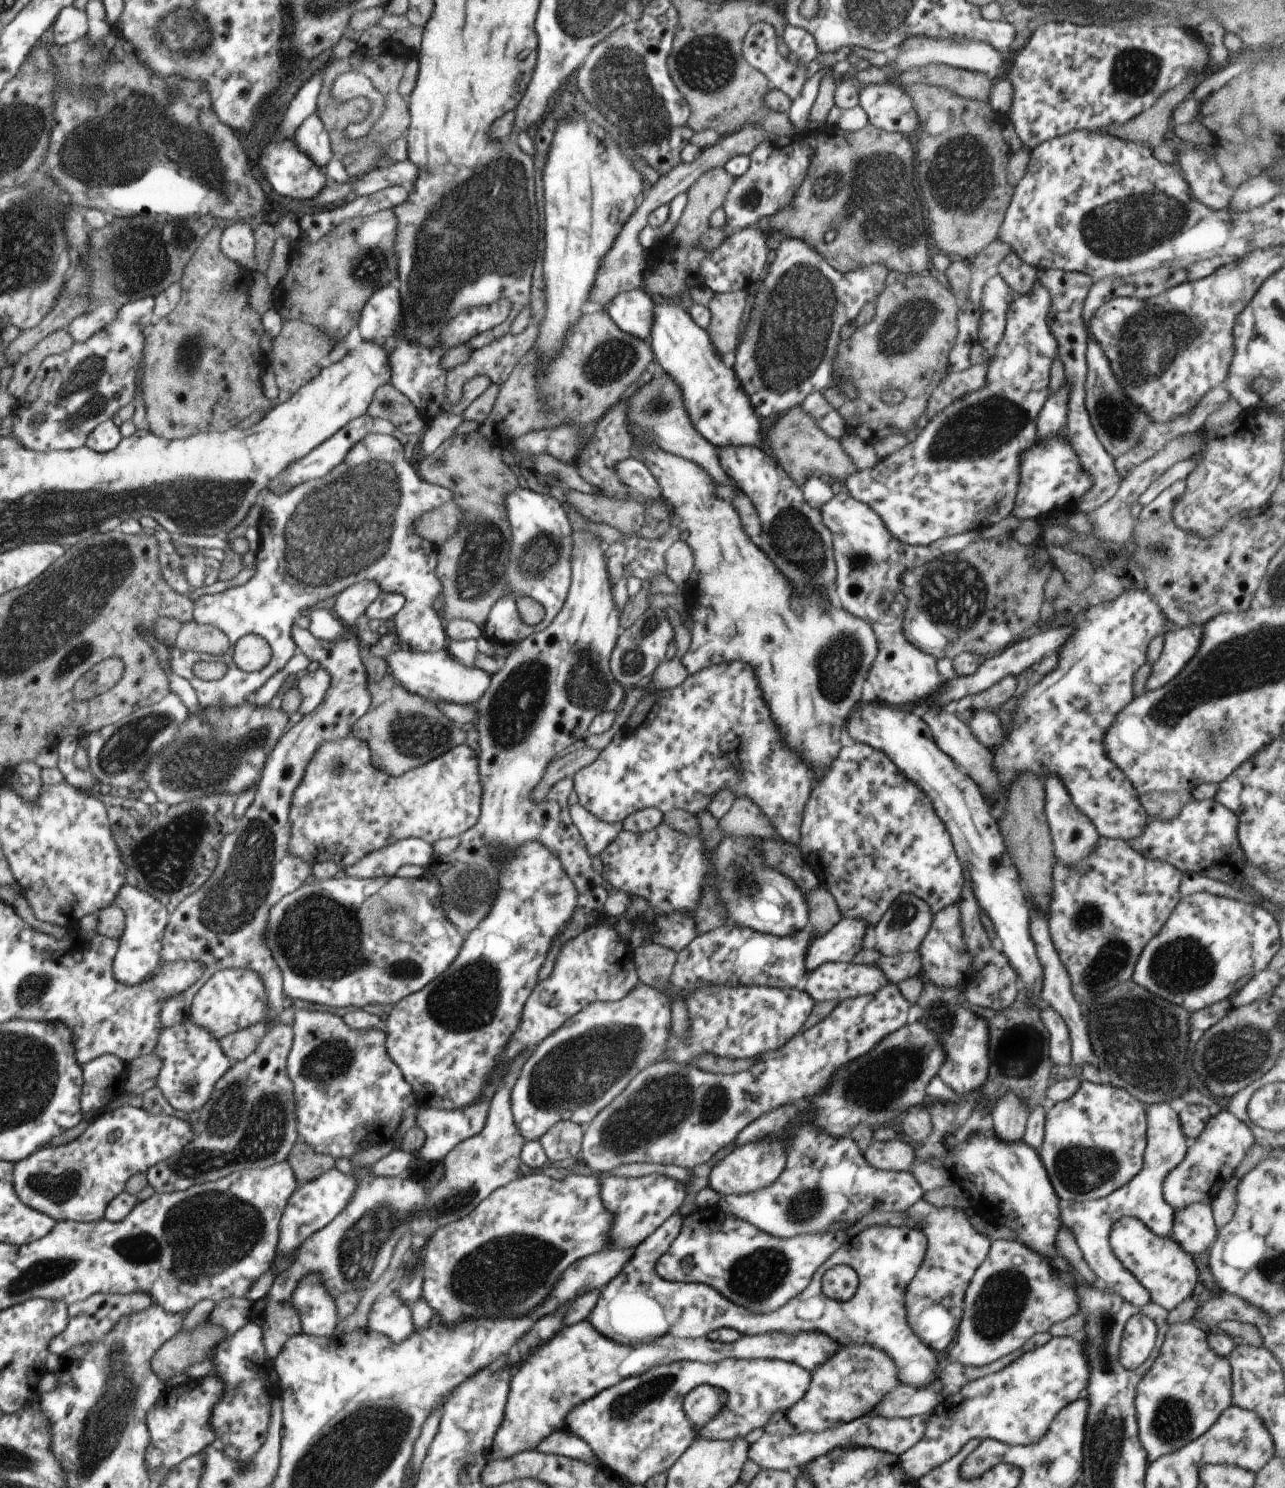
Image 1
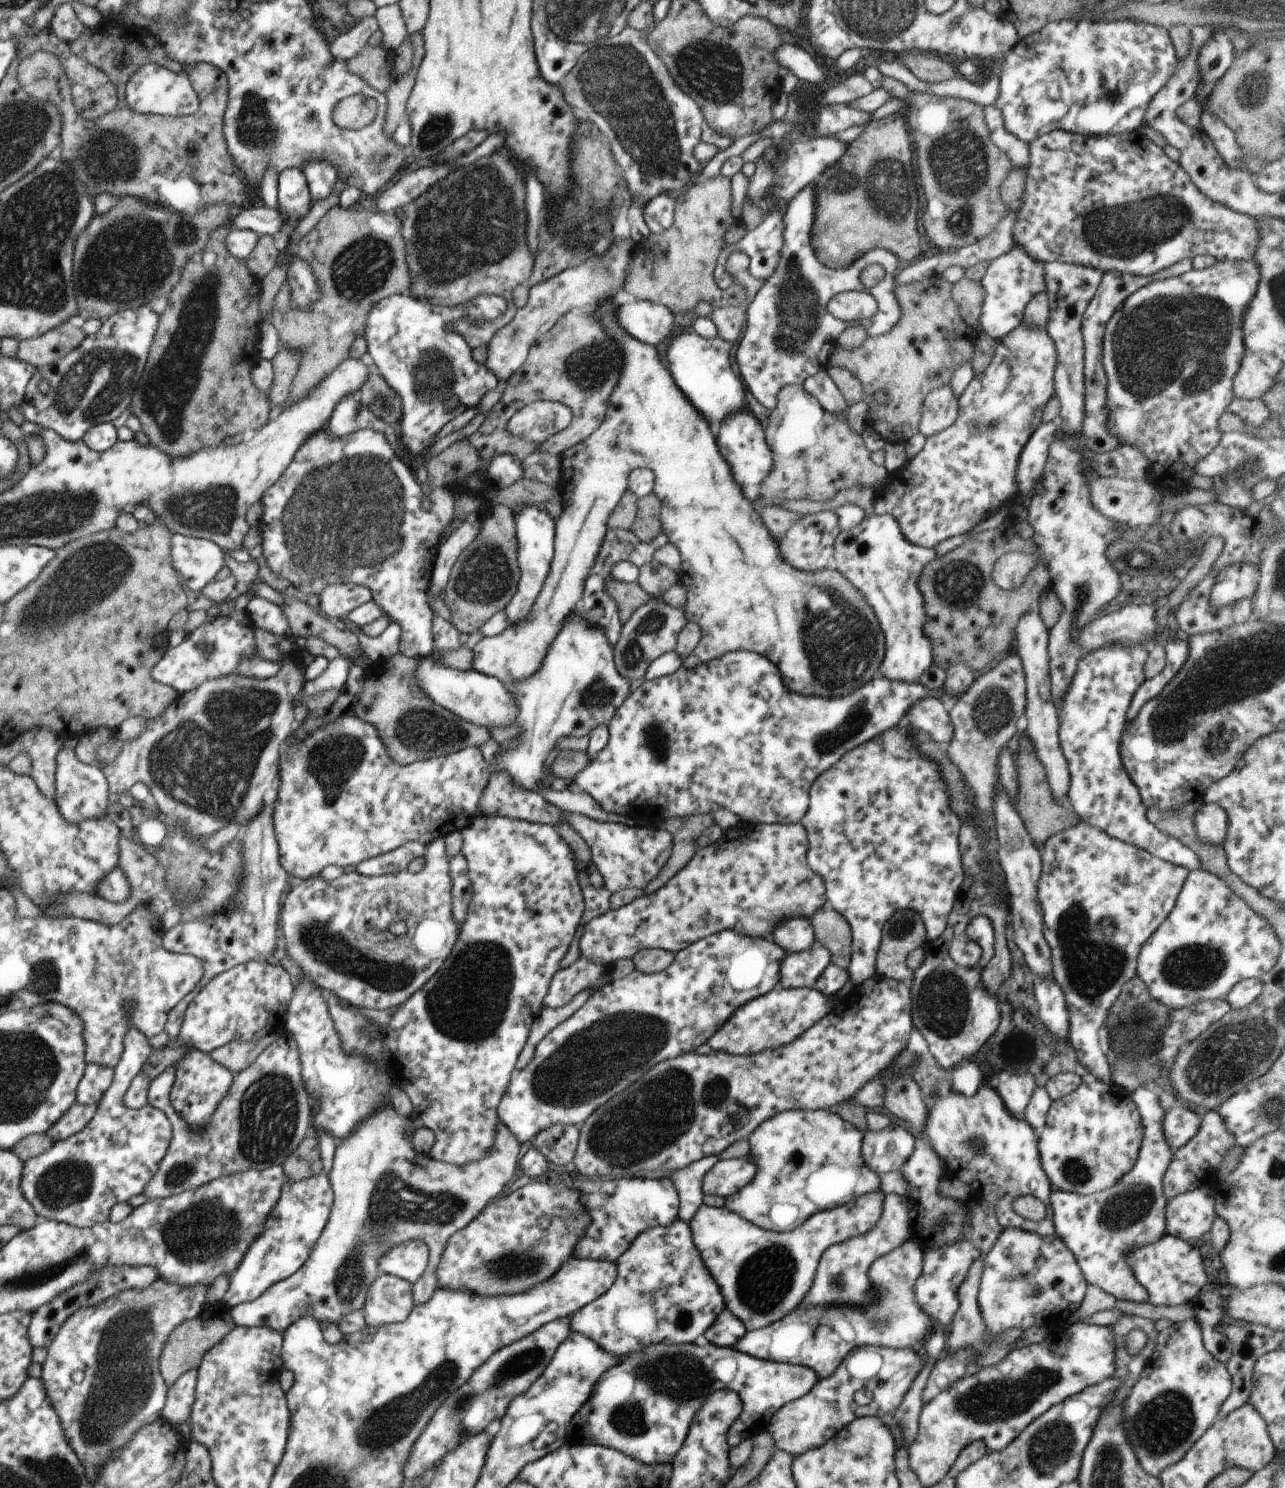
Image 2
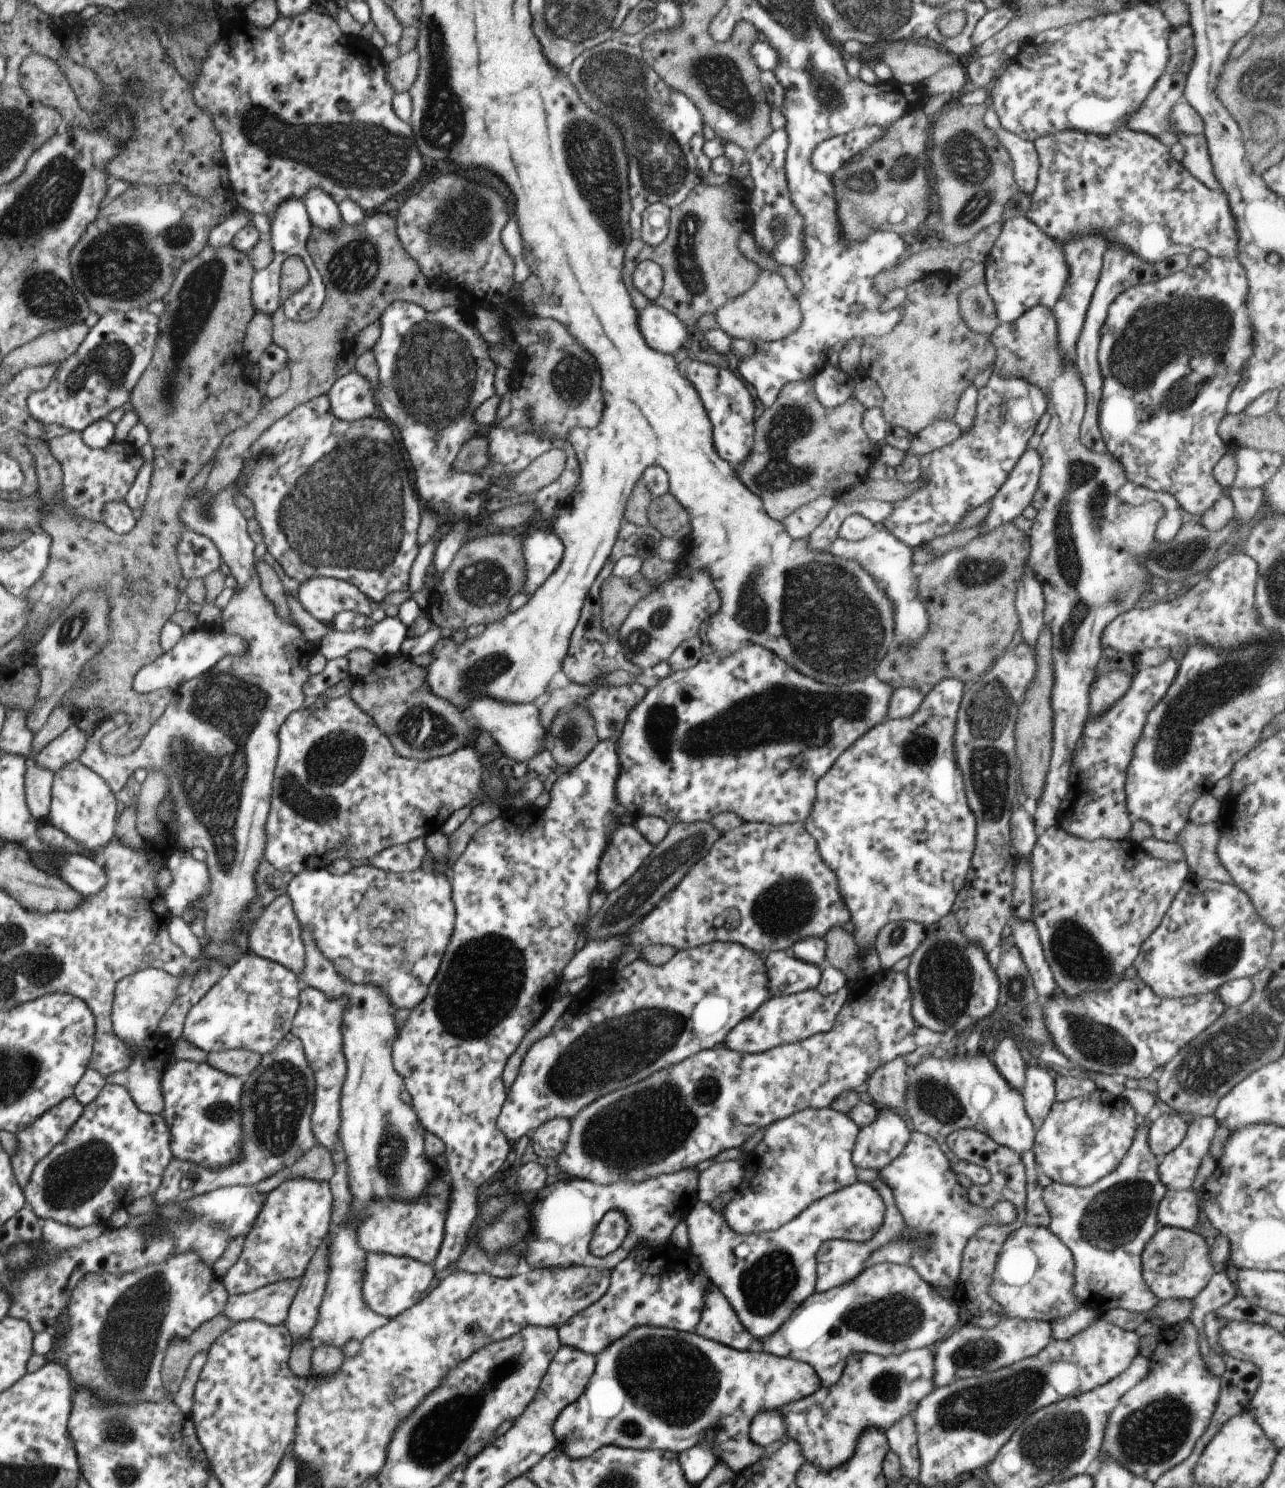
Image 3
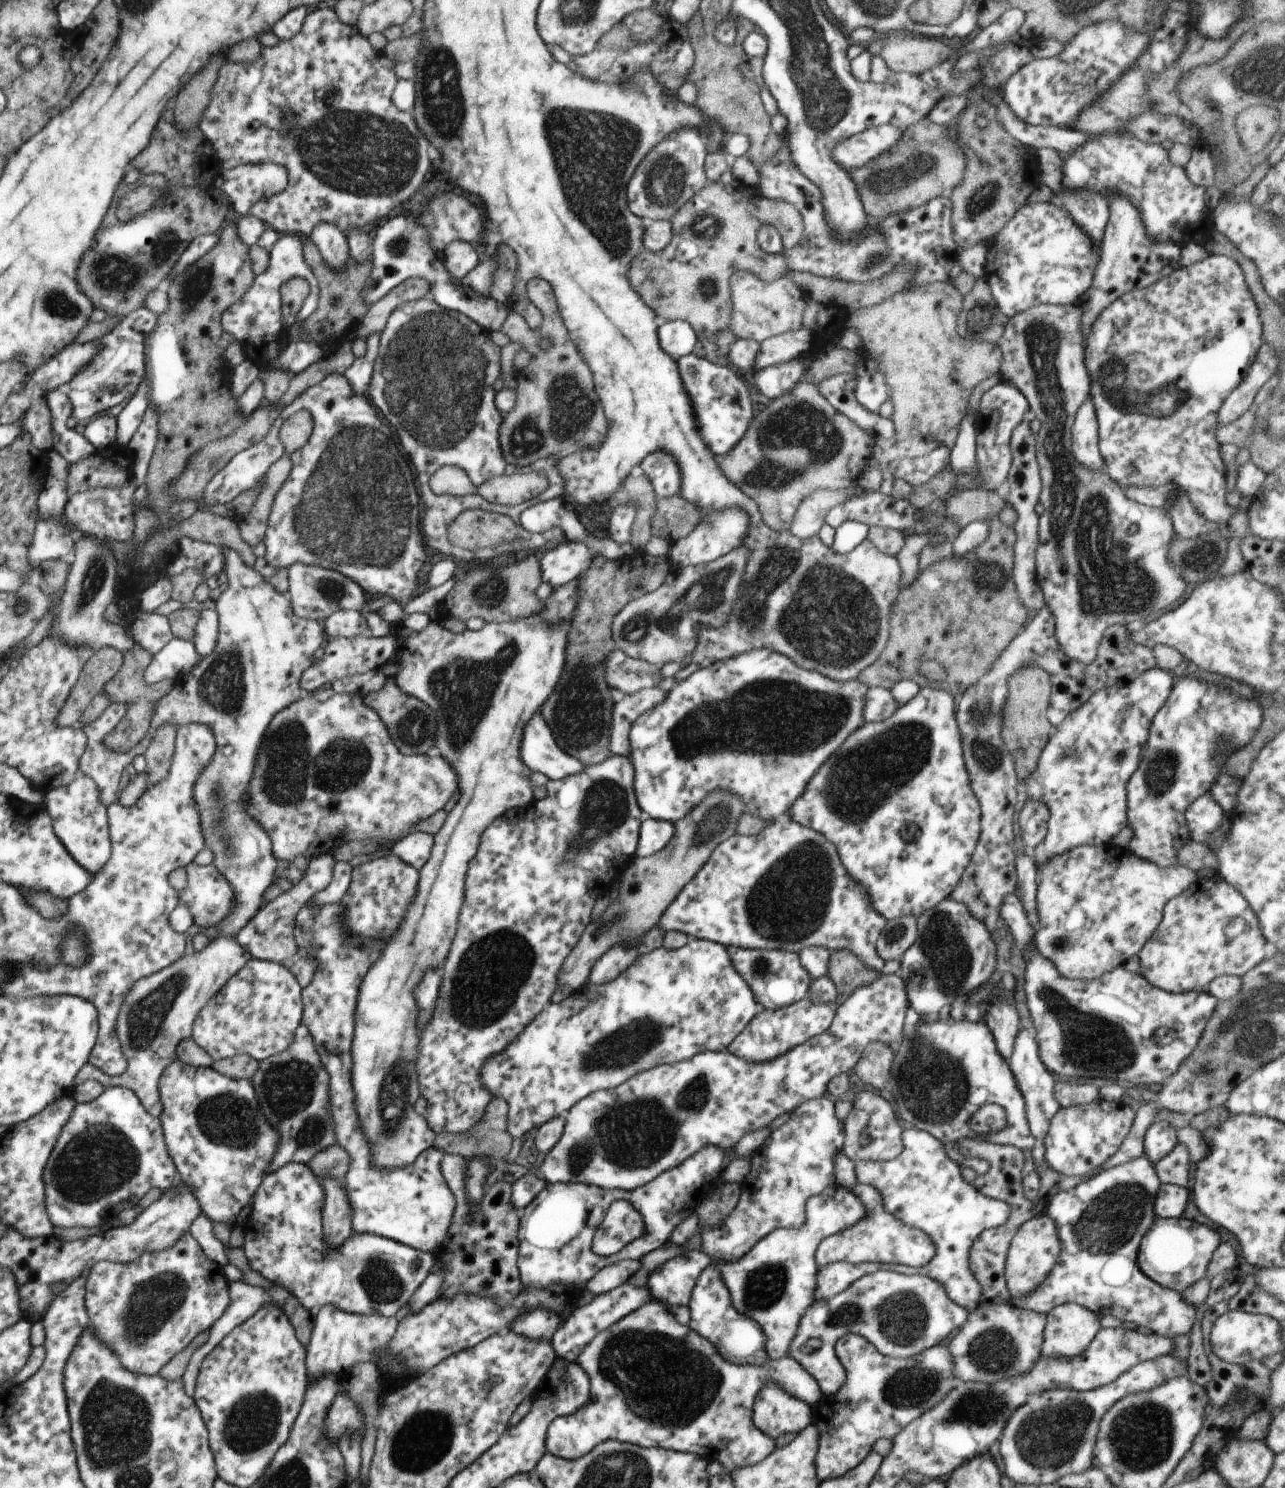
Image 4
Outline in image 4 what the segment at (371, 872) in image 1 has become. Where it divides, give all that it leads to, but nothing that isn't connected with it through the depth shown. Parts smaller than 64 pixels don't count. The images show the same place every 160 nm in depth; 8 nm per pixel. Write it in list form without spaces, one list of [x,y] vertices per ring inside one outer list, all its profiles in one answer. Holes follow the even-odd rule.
[[[415,831],[407,833],[391,847],[391,855],[419,870],[427,860],[432,847],[432,836],[428,833]]]

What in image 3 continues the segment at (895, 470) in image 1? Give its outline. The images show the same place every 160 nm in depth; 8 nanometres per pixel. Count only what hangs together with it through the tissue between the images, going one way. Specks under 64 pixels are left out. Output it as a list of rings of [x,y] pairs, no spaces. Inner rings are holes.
[[[991,374],[985,386],[976,391],[976,411],[971,430],[961,433],[952,443],[919,457],[920,476],[922,474],[929,476],[929,483],[915,494],[891,502],[891,514],[882,522],[884,528],[909,548],[950,532],[961,516],[995,496],[1017,459],[1026,449],[1035,423],[1045,411],[1046,400],[1041,389],[1030,385],[1024,379],[1014,377],[1006,379]]]

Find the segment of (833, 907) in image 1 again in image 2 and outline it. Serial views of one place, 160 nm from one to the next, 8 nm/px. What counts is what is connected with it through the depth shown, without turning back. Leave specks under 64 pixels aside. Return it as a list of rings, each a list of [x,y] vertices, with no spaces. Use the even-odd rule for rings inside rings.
[[[828,905],[819,908],[808,920],[815,941],[829,951],[830,962],[845,969],[851,952],[851,933],[847,921]]]

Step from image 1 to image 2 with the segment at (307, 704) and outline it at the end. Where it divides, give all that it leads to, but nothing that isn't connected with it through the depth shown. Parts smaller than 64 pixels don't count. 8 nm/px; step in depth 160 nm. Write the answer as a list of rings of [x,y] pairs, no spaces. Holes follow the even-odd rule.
[[[335,657],[328,660],[326,668],[314,679],[305,680],[302,684],[303,696],[323,694],[328,690],[340,691],[343,688],[351,666],[345,657]]]

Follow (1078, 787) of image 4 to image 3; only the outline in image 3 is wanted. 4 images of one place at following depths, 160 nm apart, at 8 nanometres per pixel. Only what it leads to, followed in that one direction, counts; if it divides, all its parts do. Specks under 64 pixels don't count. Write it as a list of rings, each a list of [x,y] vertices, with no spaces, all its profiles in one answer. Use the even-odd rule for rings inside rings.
[[[1170,656],[1163,664],[1156,667],[1141,667],[1132,676],[1128,689],[1113,704],[1111,709],[1084,722],[1080,740],[1072,752],[1071,764],[1068,770],[1068,792],[1064,801],[1057,809],[1056,824],[1067,834],[1075,838],[1092,841],[1106,838],[1109,841],[1127,841],[1130,834],[1132,818],[1126,811],[1124,797],[1124,778],[1133,756],[1135,744],[1138,742],[1148,712],[1163,698],[1167,688],[1175,678],[1178,666]]]

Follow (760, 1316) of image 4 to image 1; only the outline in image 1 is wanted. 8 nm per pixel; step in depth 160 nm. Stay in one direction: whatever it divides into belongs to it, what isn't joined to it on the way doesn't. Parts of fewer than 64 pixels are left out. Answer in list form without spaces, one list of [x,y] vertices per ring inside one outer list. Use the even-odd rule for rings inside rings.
[[[716,1207],[697,1208],[683,1216],[677,1238],[673,1240],[667,1252],[657,1259],[654,1269],[661,1278],[668,1281],[708,1284],[729,1302],[761,1315],[781,1308],[807,1286],[819,1266],[843,1244],[843,1241],[851,1238],[845,1231],[849,1225],[853,1224],[835,1221],[824,1233],[798,1234],[782,1239],[762,1233],[737,1217],[723,1216]]]

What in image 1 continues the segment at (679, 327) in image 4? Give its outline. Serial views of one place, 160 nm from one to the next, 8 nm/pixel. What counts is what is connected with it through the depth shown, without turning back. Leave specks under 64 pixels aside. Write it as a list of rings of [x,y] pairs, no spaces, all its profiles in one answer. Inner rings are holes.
[[[637,288],[614,296],[606,313],[619,330],[649,345],[654,306],[655,301]]]

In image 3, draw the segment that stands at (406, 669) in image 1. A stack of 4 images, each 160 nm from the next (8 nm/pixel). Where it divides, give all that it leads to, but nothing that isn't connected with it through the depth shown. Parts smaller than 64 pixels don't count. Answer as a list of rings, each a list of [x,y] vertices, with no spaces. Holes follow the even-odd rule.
[[[474,697],[471,710],[466,718],[475,722],[475,728],[489,732],[495,743],[498,744],[502,754],[518,762],[527,762],[529,758],[543,751],[543,738],[547,729],[539,721],[539,709],[532,703],[509,705],[493,700],[491,697]]]

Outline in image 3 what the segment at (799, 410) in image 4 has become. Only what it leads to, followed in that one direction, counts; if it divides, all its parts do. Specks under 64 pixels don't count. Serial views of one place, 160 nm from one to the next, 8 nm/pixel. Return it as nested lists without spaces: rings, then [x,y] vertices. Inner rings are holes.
[[[812,379],[785,384],[777,393],[771,406],[764,408],[761,415],[753,421],[753,444],[748,457],[733,466],[736,477],[749,492],[759,497],[765,514],[776,520],[782,520],[796,508],[807,504],[822,494],[833,496],[836,490],[845,490],[867,479],[868,468],[879,456],[879,447],[867,438],[861,426],[864,406],[853,394],[848,401],[833,408],[823,408],[815,398]]]

